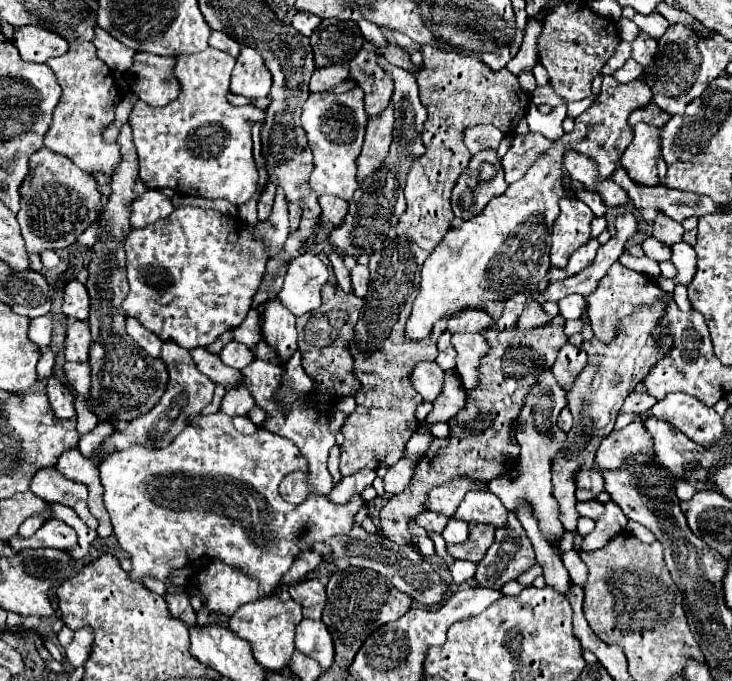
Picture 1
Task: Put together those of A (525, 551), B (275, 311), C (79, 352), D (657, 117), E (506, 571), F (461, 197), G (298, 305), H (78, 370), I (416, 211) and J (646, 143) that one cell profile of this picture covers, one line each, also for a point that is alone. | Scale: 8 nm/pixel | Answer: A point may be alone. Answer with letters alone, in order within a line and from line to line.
A E
B
C
D
F
G
H
I
J

